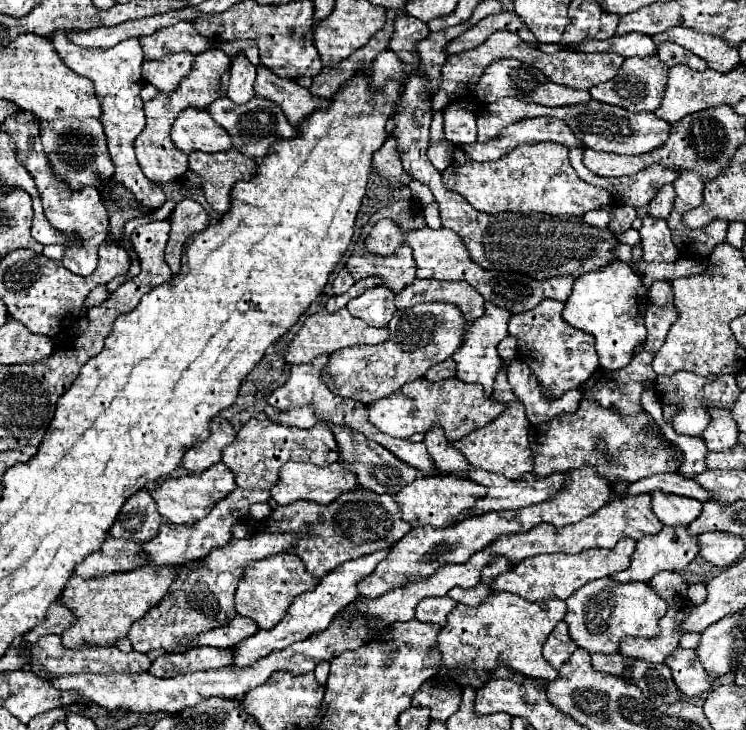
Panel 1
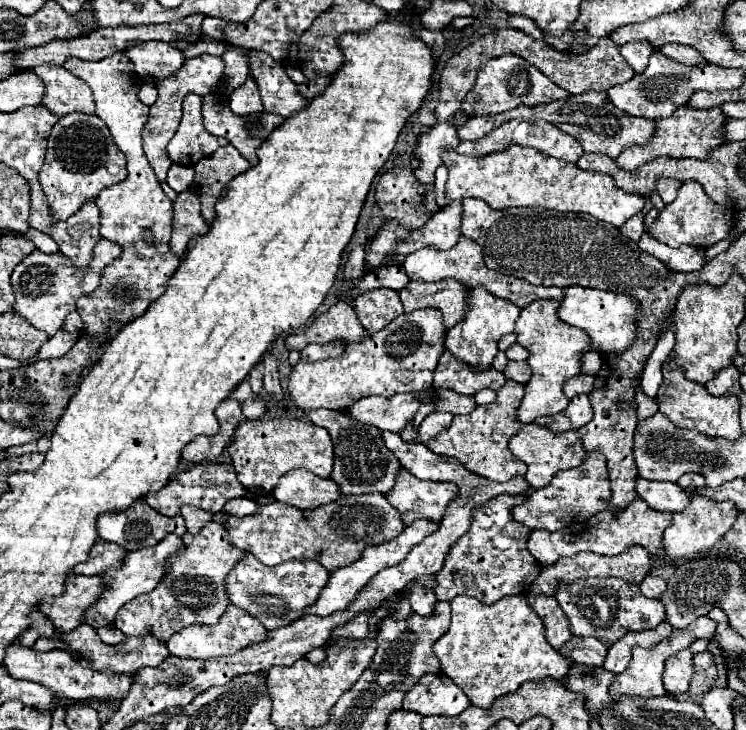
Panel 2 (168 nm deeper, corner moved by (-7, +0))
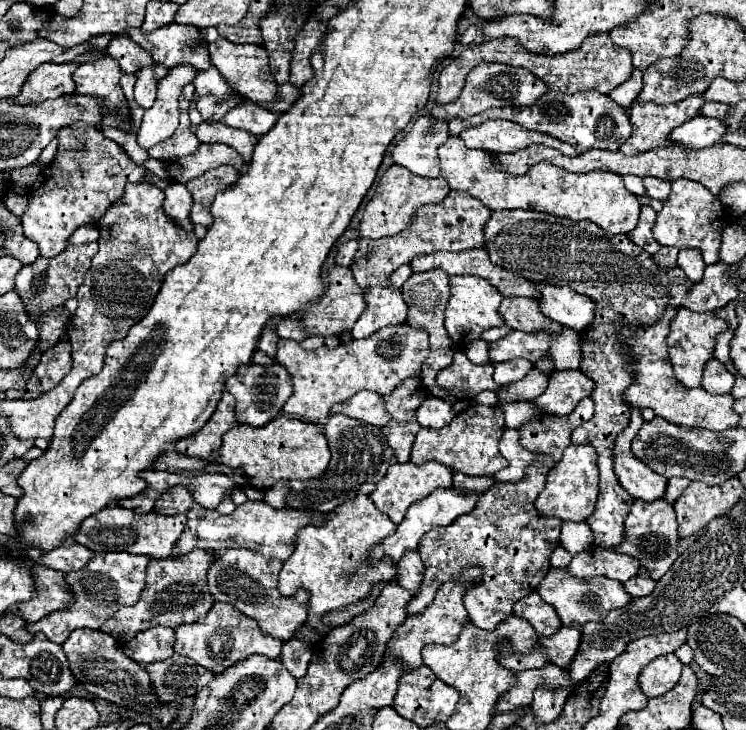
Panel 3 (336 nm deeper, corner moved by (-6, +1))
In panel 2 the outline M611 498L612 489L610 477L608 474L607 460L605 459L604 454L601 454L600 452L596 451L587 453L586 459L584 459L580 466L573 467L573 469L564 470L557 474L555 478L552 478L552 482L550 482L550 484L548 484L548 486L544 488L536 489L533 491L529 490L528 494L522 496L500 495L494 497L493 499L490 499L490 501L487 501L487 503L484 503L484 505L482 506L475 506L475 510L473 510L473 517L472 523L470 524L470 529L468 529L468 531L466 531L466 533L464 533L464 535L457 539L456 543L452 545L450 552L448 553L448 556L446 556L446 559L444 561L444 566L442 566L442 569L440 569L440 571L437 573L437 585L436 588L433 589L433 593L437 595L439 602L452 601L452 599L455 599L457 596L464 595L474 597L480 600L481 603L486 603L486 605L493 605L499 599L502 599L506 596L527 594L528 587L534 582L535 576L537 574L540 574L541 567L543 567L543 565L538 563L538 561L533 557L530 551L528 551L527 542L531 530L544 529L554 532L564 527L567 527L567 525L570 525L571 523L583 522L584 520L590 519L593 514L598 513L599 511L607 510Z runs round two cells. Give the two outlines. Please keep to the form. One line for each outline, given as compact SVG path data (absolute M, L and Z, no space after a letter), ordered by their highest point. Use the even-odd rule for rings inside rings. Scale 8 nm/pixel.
M598 451L589 452L580 466L560 472L552 478L548 486L533 490L524 503L512 509L512 517L530 530L544 529L554 532L571 523L588 520L599 511L607 510L611 498L607 460Z
M532 490L526 495L500 495L490 499L482 506L475 506L473 510L470 529L456 540L446 556L444 566L437 573L437 585L433 589L438 601L452 601L459 595L470 596L480 600L486 605L493 605L499 599L510 595L527 594L528 587L534 582L537 574L540 574L541 565L528 551L528 536L531 530L517 523L512 517L512 509L526 501Z

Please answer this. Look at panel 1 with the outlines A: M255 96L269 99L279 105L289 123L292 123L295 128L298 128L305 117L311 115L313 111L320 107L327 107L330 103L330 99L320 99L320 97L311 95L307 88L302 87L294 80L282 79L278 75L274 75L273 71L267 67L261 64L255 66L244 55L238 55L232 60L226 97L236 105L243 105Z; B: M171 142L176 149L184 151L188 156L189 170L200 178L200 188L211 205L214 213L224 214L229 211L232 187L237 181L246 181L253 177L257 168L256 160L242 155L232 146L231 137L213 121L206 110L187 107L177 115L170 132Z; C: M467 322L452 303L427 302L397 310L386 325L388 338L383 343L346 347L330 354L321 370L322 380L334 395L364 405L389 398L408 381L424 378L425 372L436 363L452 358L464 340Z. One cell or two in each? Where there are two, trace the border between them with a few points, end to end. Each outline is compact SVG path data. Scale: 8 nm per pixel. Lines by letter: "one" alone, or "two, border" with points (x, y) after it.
A: two, border (257, 66), (253, 83), (256, 95)
B: two, border (232, 146), (226, 150), (216, 152), (194, 150), (187, 155)
C: one

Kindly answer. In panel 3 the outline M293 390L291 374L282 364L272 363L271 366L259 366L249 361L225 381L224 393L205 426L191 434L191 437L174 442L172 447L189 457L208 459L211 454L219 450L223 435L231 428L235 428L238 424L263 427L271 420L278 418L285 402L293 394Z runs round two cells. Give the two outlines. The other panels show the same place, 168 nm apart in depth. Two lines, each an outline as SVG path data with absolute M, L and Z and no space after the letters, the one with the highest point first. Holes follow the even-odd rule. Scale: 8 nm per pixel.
M253 361L237 369L237 372L225 381L224 388L224 391L231 393L235 398L236 422L254 427L266 426L271 420L278 418L293 390L291 374L285 366L276 363L272 363L271 366L259 366Z
M224 391L205 426L191 434L191 437L174 442L172 446L174 450L189 457L210 458L211 454L217 452L221 447L223 435L238 425L234 413L235 405L236 401L233 395Z

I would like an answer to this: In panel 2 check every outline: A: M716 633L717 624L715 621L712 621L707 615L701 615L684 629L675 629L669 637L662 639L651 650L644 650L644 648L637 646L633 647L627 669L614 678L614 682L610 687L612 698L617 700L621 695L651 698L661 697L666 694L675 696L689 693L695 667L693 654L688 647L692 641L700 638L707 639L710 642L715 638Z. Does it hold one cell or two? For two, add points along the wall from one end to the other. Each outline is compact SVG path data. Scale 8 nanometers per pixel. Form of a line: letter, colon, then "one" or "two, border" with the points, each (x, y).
A: two, border (687, 649), (683, 648), (672, 654), (664, 662), (661, 680), (667, 693)

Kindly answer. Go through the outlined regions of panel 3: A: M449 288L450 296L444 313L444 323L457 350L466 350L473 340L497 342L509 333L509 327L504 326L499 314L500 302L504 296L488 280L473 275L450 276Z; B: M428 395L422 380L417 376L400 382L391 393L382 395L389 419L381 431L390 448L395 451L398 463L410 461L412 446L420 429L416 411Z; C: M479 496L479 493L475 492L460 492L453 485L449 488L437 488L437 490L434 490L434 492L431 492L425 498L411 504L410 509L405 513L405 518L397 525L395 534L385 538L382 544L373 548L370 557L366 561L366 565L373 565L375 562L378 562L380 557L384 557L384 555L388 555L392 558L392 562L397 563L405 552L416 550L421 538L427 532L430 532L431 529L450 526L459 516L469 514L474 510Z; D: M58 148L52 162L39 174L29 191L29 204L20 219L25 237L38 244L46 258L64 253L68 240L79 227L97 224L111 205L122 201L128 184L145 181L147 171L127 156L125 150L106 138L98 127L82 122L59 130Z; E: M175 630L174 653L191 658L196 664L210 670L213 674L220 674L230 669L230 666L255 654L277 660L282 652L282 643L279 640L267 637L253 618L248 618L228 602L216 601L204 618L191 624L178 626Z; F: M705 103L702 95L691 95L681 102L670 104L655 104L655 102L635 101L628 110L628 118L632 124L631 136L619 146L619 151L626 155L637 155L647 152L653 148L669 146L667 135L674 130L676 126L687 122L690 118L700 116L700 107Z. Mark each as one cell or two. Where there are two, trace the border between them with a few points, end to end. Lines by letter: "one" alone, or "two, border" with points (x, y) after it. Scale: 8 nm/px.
A: two, border (503, 326), (492, 325), (483, 329), (480, 332), (480, 338)
B: one
C: one
D: one
E: one
F: one

